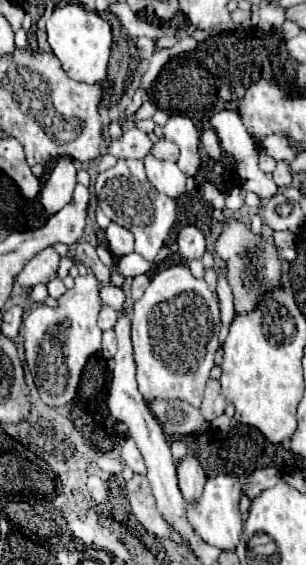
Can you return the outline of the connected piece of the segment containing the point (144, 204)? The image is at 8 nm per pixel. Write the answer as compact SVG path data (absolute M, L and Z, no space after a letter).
M118 160L116 166L98 174L94 192L98 198L98 206L102 212L118 226L130 230L136 238L134 252L144 256L146 260L154 260L164 240L168 238L172 224L176 220L176 202L172 198L164 198L150 180L146 178L142 160Z

